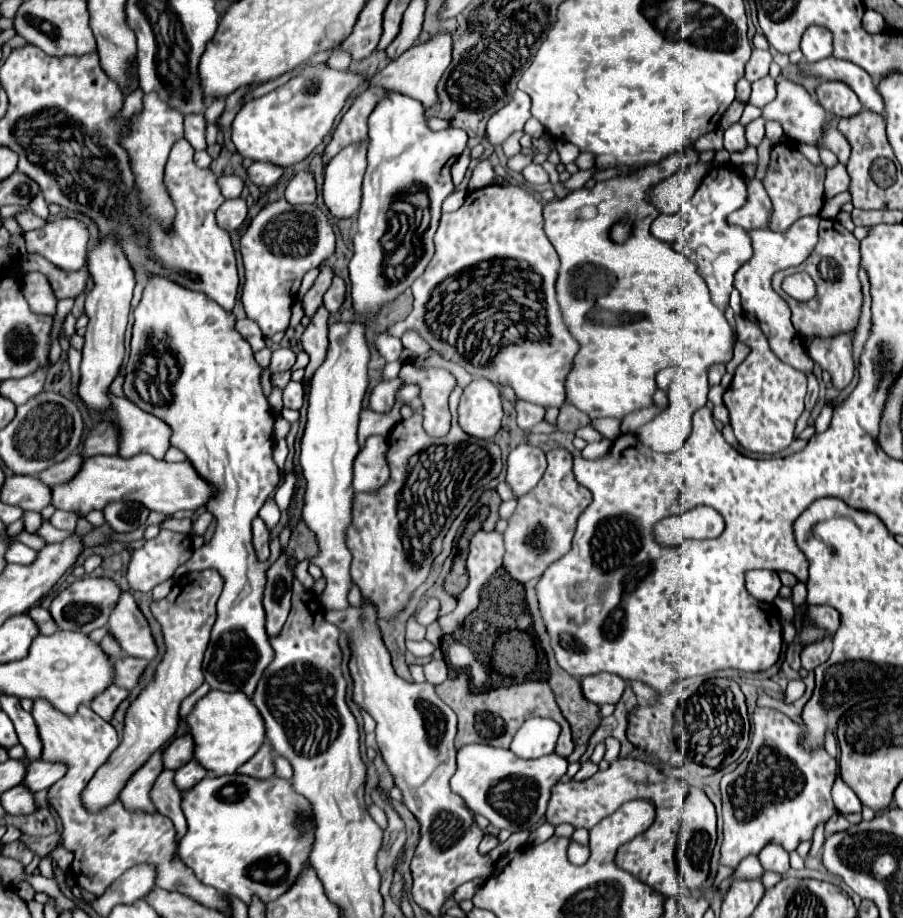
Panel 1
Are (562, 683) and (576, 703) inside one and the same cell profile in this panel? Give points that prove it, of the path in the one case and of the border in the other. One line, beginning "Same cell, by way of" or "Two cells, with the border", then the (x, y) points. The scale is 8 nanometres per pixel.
Same cell, by way of (572, 693)

